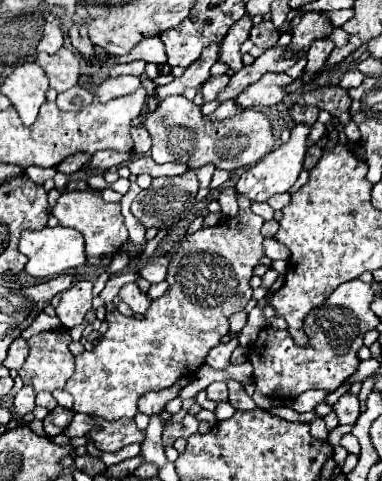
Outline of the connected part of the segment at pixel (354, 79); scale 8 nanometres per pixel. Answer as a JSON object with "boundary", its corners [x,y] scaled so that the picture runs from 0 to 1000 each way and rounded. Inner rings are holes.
{"boundary":[[[921,141],[921,146],[906,146],[906,150],[895,154],[885,179],[890,179],[890,183],[906,183],[906,187],[916,187],[916,183],[937,183],[942,170],[948,170],[953,162],[958,162],[958,154],[948,154],[942,146]]]}

